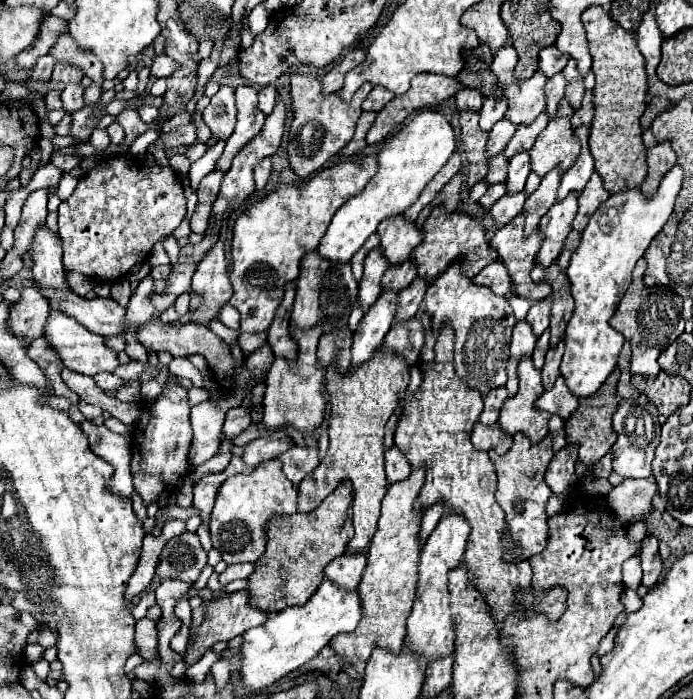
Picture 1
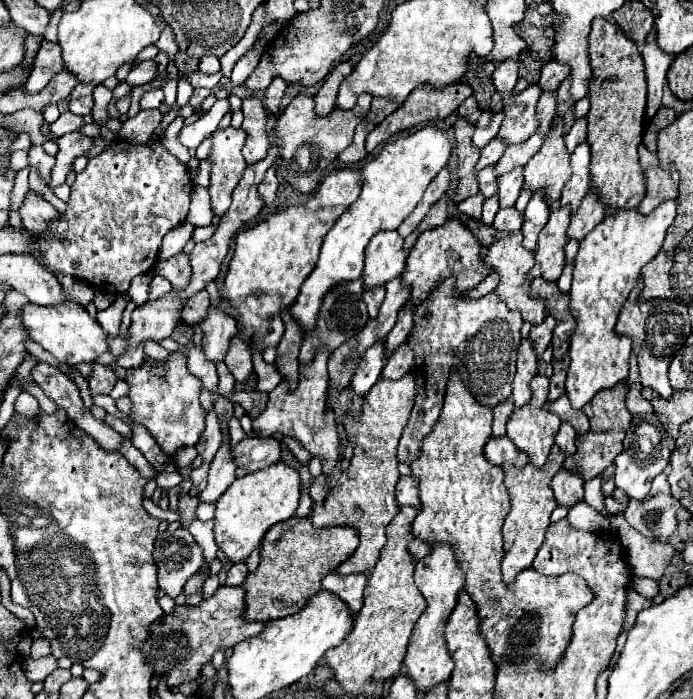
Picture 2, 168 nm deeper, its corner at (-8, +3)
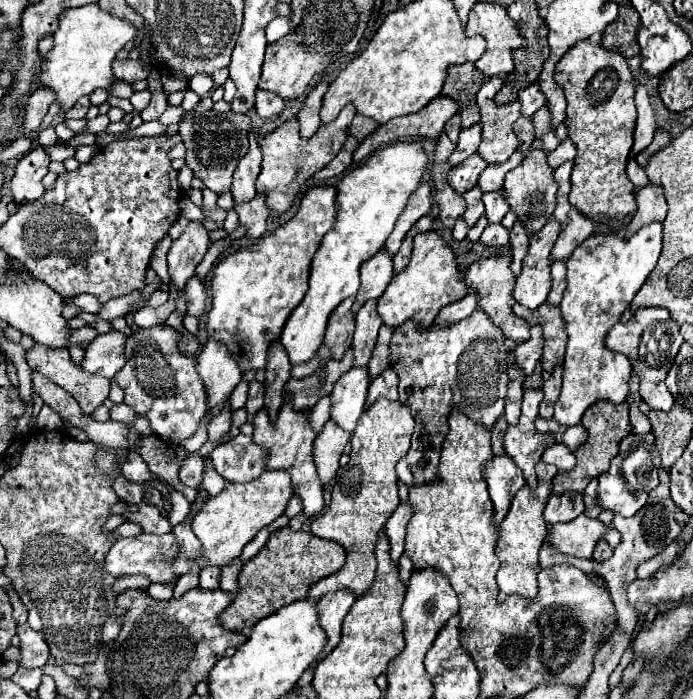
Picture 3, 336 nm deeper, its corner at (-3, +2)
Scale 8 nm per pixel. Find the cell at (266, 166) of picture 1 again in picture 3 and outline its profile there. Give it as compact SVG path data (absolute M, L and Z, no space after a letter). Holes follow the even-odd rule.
M257 194L251 202L235 206L235 210L239 214L239 222L245 228L245 238L255 240L255 238L261 238L265 234L267 216L269 216L269 210L267 210L267 204L265 204L265 196Z

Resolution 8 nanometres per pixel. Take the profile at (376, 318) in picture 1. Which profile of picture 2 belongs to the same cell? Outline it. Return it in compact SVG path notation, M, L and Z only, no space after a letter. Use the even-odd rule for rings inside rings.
M382 339L382 343L374 343L374 347L370 347L370 351L366 351L366 355L362 355L358 369L350 381L352 389L358 395L364 397L366 391L370 391L370 387L380 379L384 361L386 361L386 355L384 355L384 339Z

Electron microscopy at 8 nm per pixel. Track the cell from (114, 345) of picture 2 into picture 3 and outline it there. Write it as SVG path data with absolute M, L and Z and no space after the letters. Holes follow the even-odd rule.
M83 326L83 328L77 328L73 330L73 344L81 344L85 340L93 340L97 336L97 332L89 326Z

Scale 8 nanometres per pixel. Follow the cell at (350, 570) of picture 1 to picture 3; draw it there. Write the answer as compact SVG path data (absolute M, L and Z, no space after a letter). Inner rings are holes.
M347 590L325 594L319 600L319 604L317 604L319 624L327 634L325 652L321 652L321 660L339 644L339 640L341 640L341 624L343 624L345 614L353 606L353 602L355 602L355 596L351 596Z

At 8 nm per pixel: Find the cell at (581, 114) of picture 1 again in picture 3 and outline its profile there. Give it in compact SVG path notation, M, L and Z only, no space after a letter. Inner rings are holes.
M567 138L563 144L559 144L551 154L547 154L547 164L549 168L559 168L563 162L567 160L573 160L575 158L575 148L573 148L573 142Z

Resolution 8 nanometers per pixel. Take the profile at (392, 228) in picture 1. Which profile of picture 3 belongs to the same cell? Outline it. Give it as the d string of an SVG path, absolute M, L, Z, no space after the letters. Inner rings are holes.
M379 250L373 258L361 264L361 288L355 296L353 314L357 314L367 300L381 298L391 278L393 278L393 262L385 250Z

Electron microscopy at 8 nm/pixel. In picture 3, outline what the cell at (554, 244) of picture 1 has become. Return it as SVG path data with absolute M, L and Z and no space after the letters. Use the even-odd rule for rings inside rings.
M551 218L539 232L531 236L527 256L523 260L523 270L517 276L517 284L513 290L513 298L519 304L527 306L529 310L539 308L547 300L551 288L549 252L559 232L561 232L561 224Z

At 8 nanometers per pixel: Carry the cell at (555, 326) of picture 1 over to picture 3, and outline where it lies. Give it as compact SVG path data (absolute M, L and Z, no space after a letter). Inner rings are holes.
M547 302L541 304L541 308L537 308L537 310L527 310L525 306L515 304L513 314L527 320L529 324L539 324L543 328L543 338L545 338L543 356L541 356L543 370L553 372L555 366L563 364L565 346L567 346L567 332L565 332L559 308L551 306Z

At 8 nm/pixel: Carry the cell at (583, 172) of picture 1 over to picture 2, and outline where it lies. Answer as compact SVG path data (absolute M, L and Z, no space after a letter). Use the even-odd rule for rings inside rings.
M584 141L580 143L572 157L572 177L570 181L564 185L562 189L562 197L560 197L560 205L570 205L572 211L578 209L578 203L582 203L582 197L586 197L586 193L592 187L592 177L590 177L590 143Z

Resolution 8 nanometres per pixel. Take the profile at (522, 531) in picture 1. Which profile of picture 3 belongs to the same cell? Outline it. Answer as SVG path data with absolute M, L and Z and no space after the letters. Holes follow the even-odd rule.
M543 460L537 464L537 488L531 490L523 486L513 502L511 508L501 522L501 536L495 546L495 554L501 562L501 568L497 572L497 584L499 584L499 602L503 602L507 596L517 594L523 598L535 598L537 596L537 572L541 570L539 566L539 548L545 542L547 536L547 524L543 520L543 508L549 500L551 494L551 480L557 474L557 468L545 464Z

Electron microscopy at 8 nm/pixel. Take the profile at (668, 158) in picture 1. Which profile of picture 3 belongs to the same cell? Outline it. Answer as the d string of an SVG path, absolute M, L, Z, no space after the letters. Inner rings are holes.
M647 184L643 188L637 190L637 212L633 216L633 220L627 226L627 234L625 238L633 236L633 232L637 232L639 228L643 228L643 224L649 222L663 222L665 214L667 214L667 202L663 196L663 190L655 184Z

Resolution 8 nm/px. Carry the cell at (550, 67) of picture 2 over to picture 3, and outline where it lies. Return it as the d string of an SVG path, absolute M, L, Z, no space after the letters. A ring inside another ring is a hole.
M531 84L523 92L519 92L519 104L523 116L533 116L545 104L545 96L539 90L539 84Z

